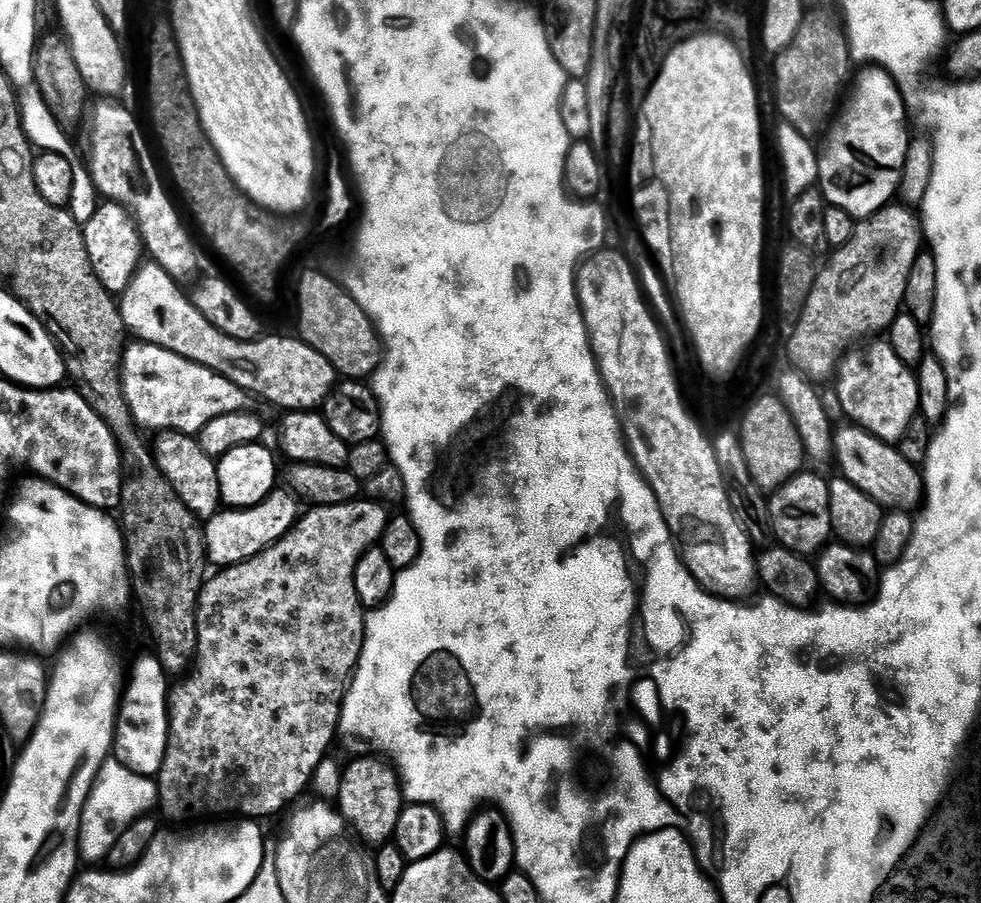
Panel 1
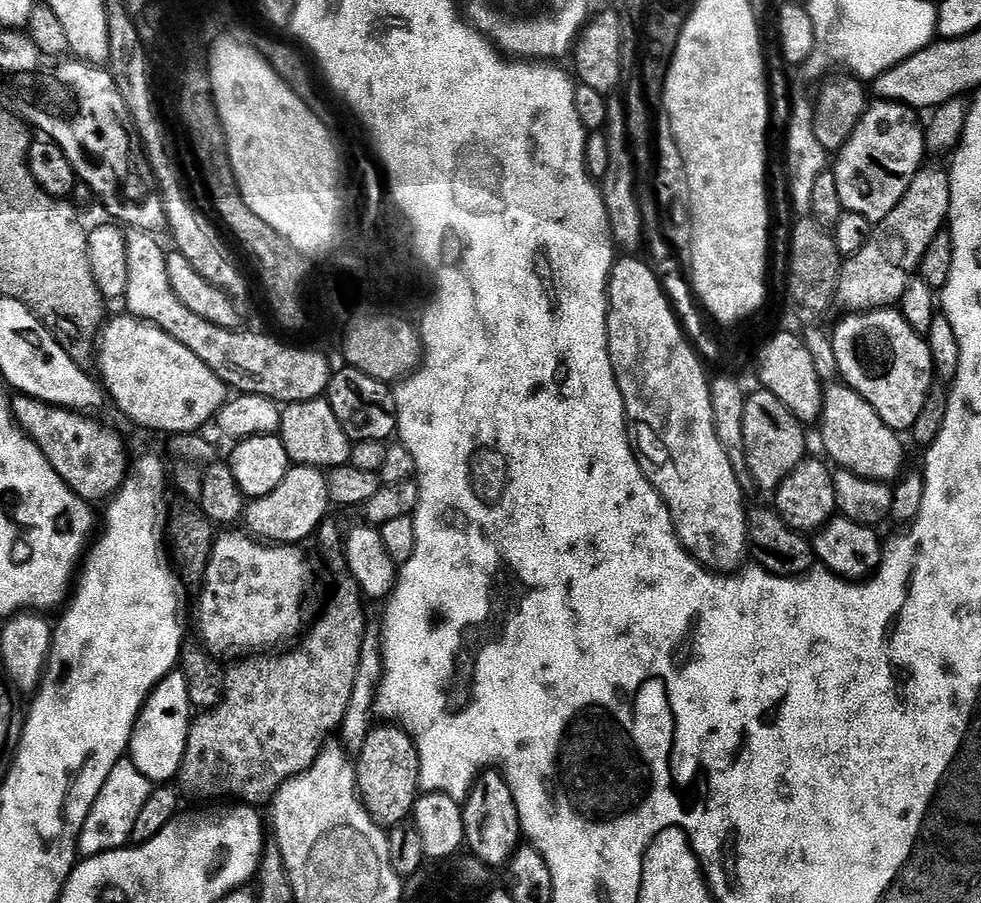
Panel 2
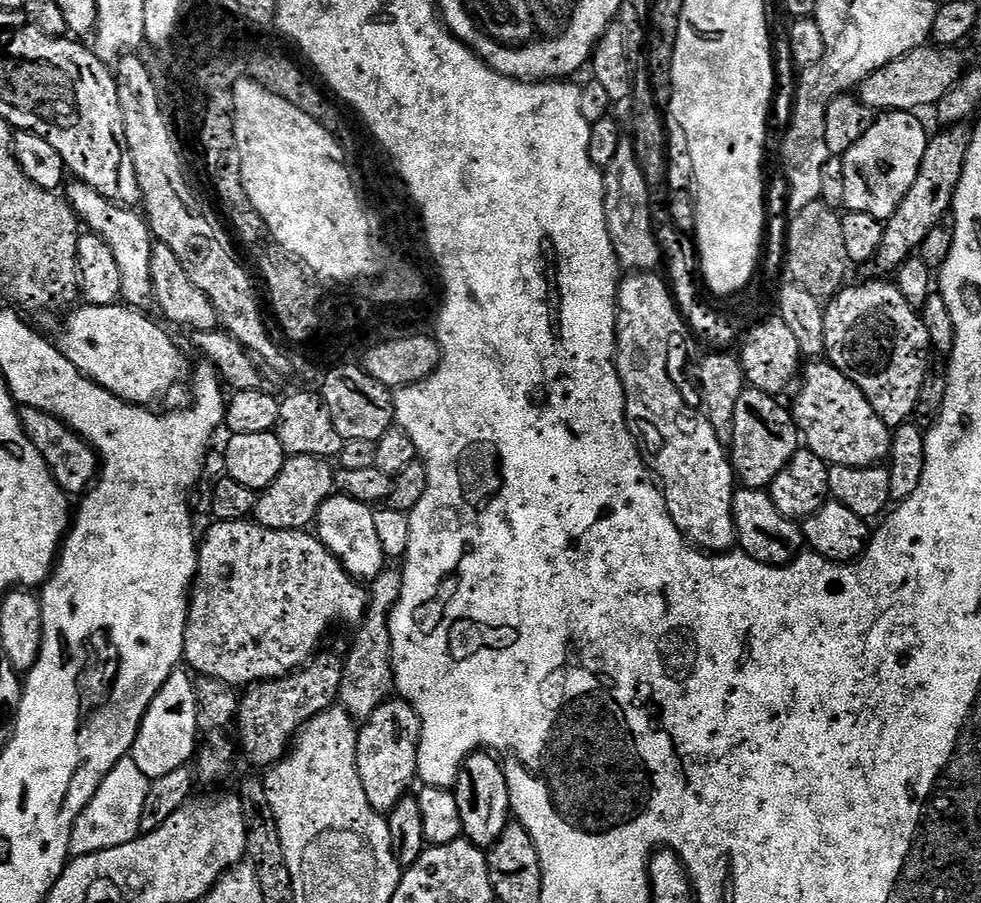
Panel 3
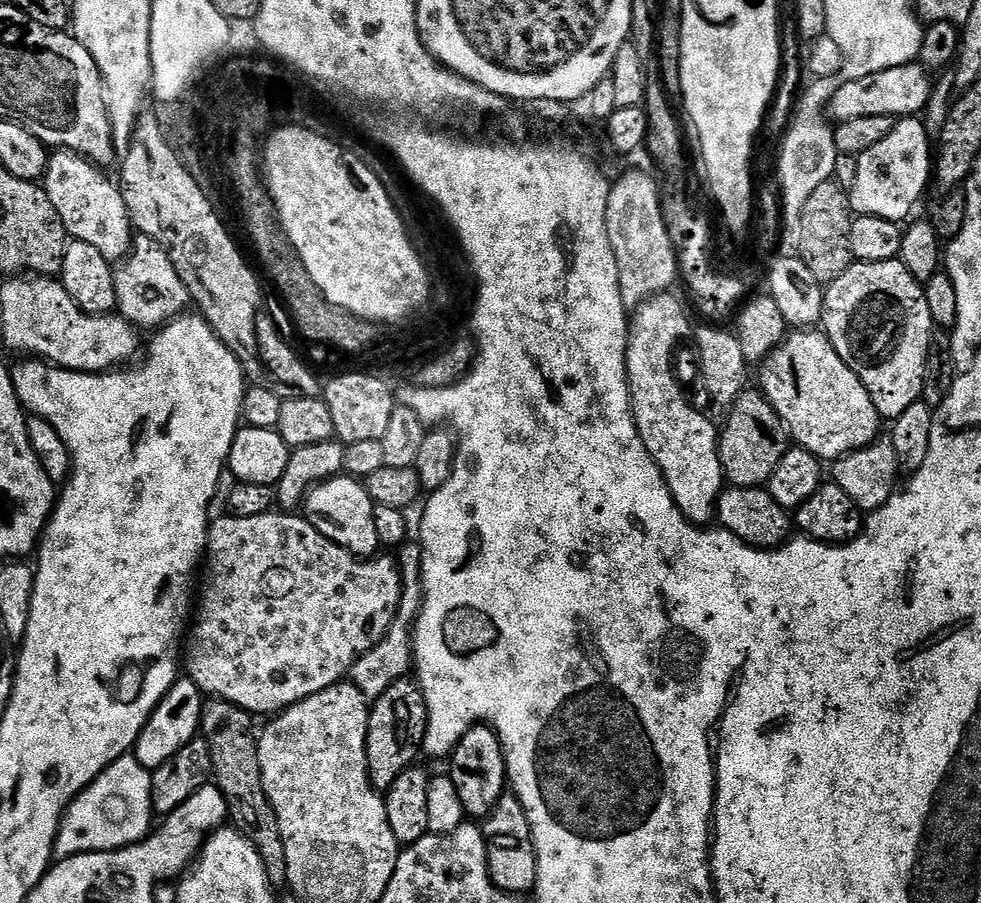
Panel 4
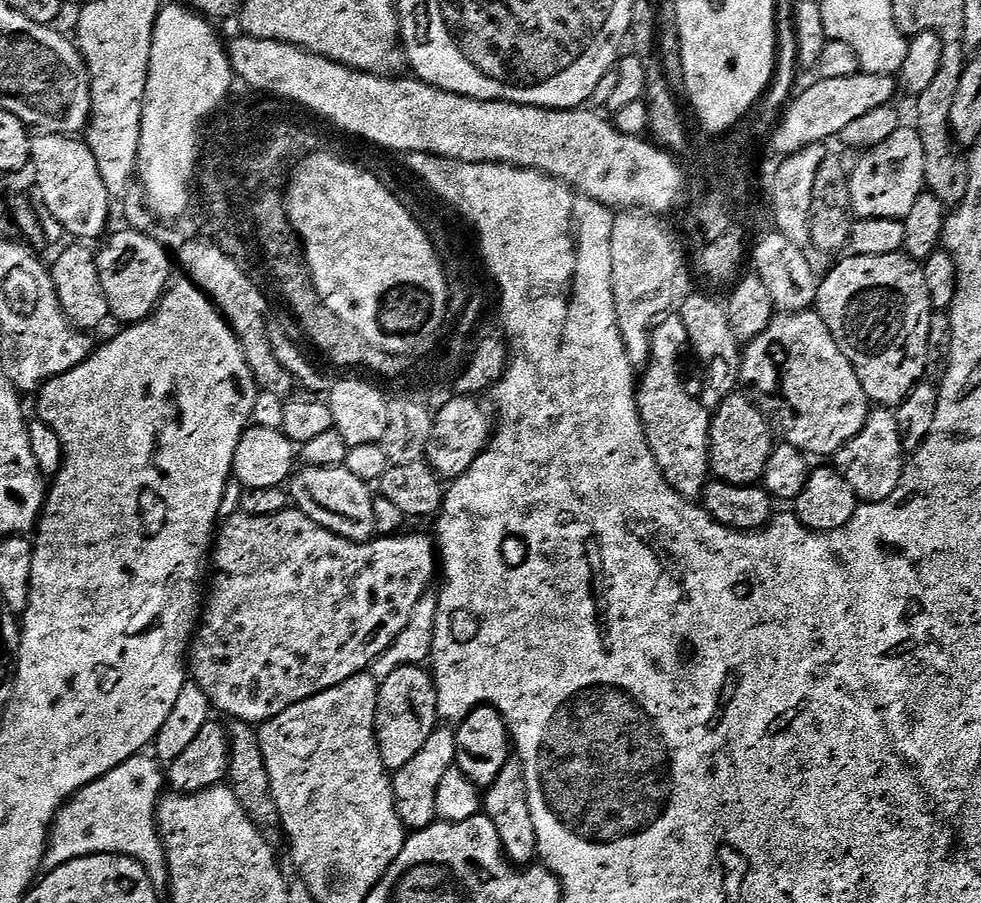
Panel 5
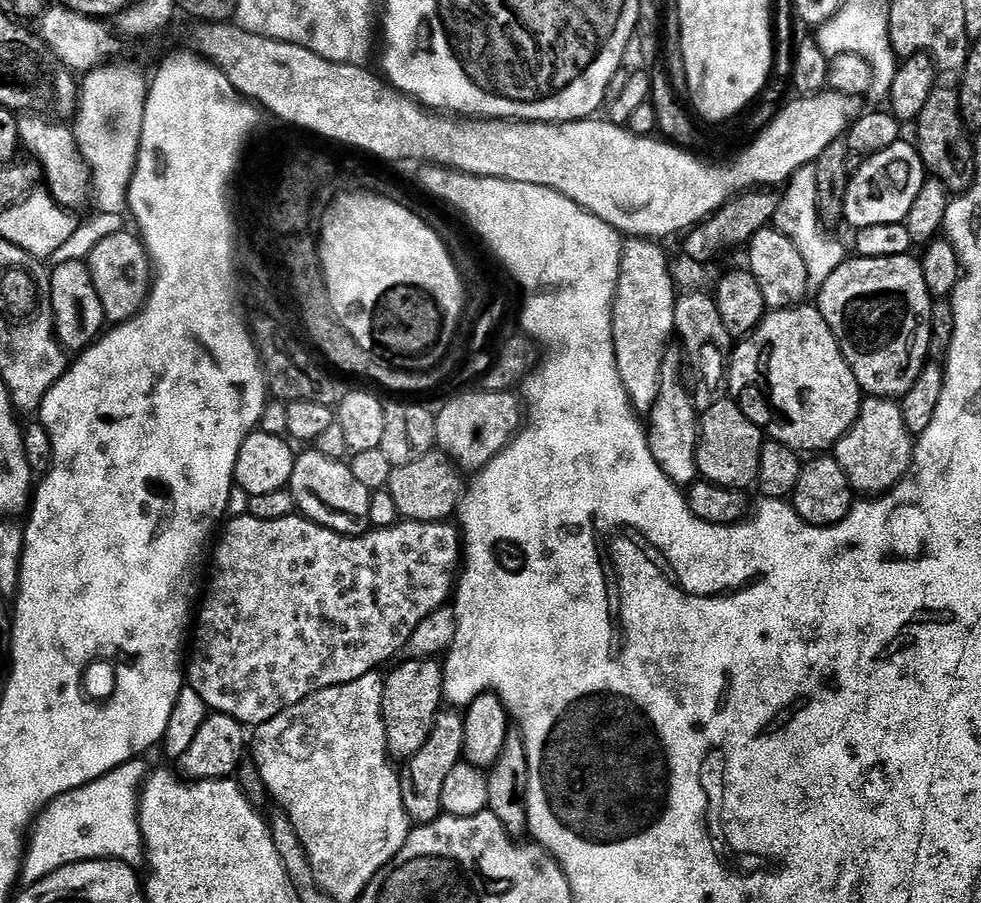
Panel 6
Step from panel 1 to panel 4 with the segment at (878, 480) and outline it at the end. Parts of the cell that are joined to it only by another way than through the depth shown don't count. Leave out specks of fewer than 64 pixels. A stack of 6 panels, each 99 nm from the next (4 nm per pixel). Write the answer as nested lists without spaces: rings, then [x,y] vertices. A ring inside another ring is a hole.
[[[796,330],[783,339],[759,365],[760,384],[764,397],[774,406],[774,410],[780,415],[780,421],[788,429],[788,435],[799,447],[807,452],[813,452],[824,462],[835,462],[841,456],[848,456],[851,452],[857,452],[859,448],[865,448],[877,439],[876,432],[882,425],[882,417],[876,413],[874,402],[862,386],[862,382],[838,358],[834,346],[828,341],[827,336],[820,330]]]

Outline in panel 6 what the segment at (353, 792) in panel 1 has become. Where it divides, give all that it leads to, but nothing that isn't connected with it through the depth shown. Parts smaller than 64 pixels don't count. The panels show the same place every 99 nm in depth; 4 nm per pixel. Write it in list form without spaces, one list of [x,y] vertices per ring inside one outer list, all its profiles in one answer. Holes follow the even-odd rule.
[[[436,658],[406,660],[405,664],[398,665],[392,673],[387,673],[382,698],[388,750],[396,758],[411,758],[427,742],[436,721],[436,713],[442,708],[440,700],[445,699],[441,661]]]

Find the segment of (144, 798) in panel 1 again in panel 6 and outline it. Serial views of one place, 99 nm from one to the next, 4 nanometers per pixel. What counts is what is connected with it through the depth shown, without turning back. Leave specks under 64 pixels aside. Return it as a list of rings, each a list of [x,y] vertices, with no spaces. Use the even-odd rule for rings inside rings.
[[[133,758],[118,766],[113,772],[107,772],[89,784],[83,784],[72,792],[64,792],[54,797],[48,804],[43,805],[42,811],[35,817],[34,827],[31,829],[32,841],[27,841],[26,851],[22,856],[18,880],[27,886],[44,880],[54,874],[59,868],[68,864],[77,864],[79,860],[121,860],[124,864],[140,866],[145,863],[144,836],[140,832],[140,794],[146,779],[144,772],[145,761]]]

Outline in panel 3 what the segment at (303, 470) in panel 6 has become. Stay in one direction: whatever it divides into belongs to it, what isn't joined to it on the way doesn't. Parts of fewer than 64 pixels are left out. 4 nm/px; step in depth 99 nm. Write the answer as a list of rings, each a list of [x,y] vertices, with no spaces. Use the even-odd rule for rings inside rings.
[[[332,494],[324,501],[314,521],[315,531],[325,546],[340,560],[350,576],[361,582],[371,582],[386,569],[386,559],[374,527],[375,511],[369,505],[349,496]]]

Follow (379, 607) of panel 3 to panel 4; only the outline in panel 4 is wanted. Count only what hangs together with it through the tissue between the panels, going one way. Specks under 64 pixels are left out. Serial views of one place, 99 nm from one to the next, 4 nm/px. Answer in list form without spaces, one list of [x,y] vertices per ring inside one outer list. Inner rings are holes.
[[[407,540],[400,545],[396,552],[397,567],[403,582],[403,597],[400,599],[399,609],[396,611],[394,622],[390,630],[380,640],[374,650],[367,652],[349,672],[350,682],[370,702],[375,702],[384,696],[386,690],[394,682],[405,679],[414,664],[414,625],[420,608],[424,603],[424,586],[421,578],[421,558],[423,548],[419,541]]]

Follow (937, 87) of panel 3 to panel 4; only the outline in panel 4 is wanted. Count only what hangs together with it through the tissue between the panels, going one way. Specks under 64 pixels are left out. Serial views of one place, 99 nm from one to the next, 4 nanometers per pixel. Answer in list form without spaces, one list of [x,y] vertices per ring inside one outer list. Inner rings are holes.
[[[913,62],[882,70],[878,74],[870,74],[866,78],[845,80],[844,85],[837,88],[832,99],[828,101],[827,111],[836,122],[875,116],[915,117],[927,106],[928,99],[932,96],[932,80],[928,76],[931,76],[929,69],[919,62]]]

